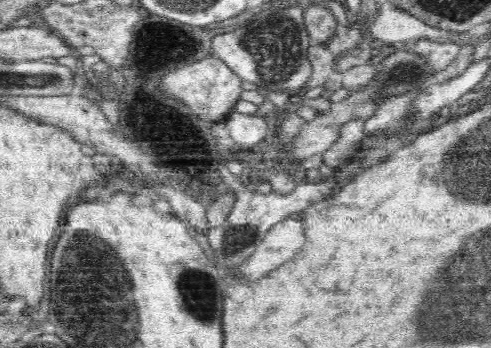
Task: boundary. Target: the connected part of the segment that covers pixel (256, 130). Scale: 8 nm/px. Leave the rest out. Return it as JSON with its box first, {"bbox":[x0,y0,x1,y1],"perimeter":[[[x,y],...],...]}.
{"bbox":[224,112,267,151],"perimeter":[[[231,112],[224,121],[238,151],[252,151],[255,144],[267,138],[265,117],[254,114]]]}

